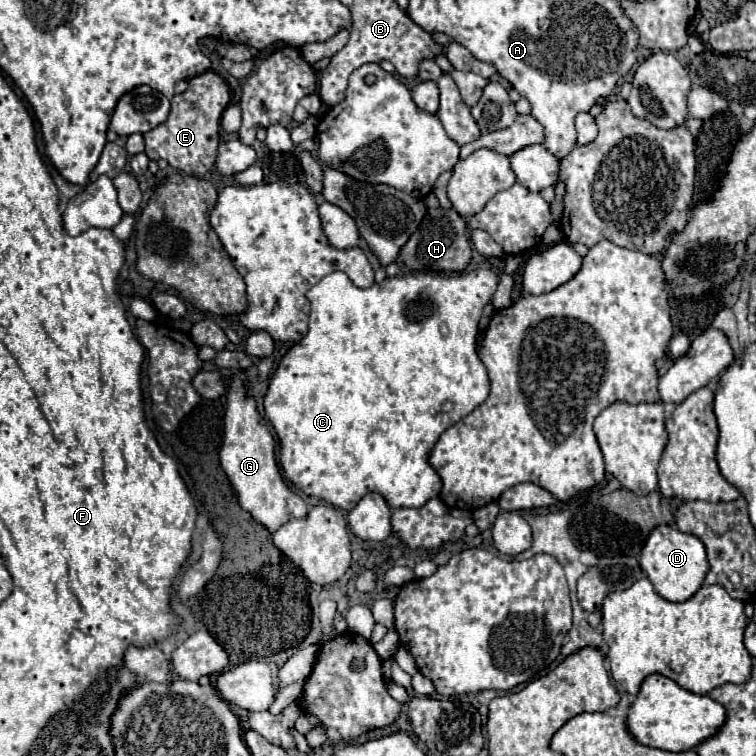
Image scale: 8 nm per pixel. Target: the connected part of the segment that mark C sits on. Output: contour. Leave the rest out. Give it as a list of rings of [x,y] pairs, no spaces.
[[[480,268],[480,270],[448,274],[448,276],[412,272],[408,276],[386,278],[384,282],[374,284],[370,288],[356,288],[344,272],[332,272],[324,276],[316,286],[312,286],[306,292],[306,298],[312,304],[308,334],[300,342],[296,342],[280,360],[270,380],[268,392],[264,396],[264,414],[270,420],[272,428],[276,430],[280,442],[280,466],[284,470],[284,476],[306,496],[314,496],[316,500],[322,500],[346,512],[352,510],[358,504],[358,500],[370,492],[378,492],[388,502],[390,508],[422,508],[422,504],[438,496],[442,488],[442,480],[436,474],[436,470],[428,464],[428,456],[436,440],[444,430],[448,430],[452,424],[456,424],[458,420],[468,416],[476,406],[480,406],[490,394],[488,372],[476,352],[476,334],[478,334],[478,320],[482,316],[484,306],[490,302],[492,294],[496,292],[496,284],[498,284],[496,272]]]

